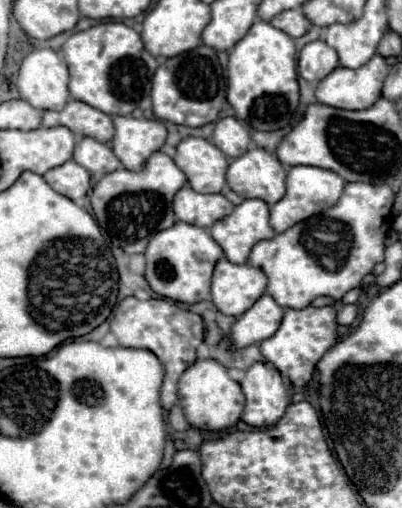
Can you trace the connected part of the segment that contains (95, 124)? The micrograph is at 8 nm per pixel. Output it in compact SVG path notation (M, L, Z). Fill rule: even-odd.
M71 100L61 112L47 110L43 114L43 126L45 128L65 126L79 138L89 136L99 142L111 142L115 134L113 118L109 114L77 100Z

